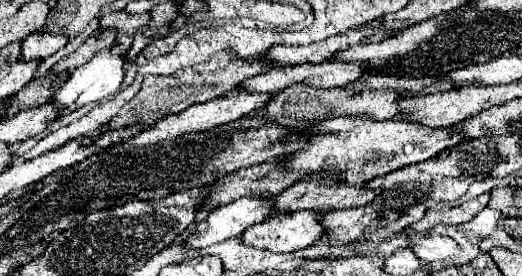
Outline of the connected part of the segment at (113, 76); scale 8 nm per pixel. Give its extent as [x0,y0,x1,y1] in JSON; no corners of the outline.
[49,51,125,111]

